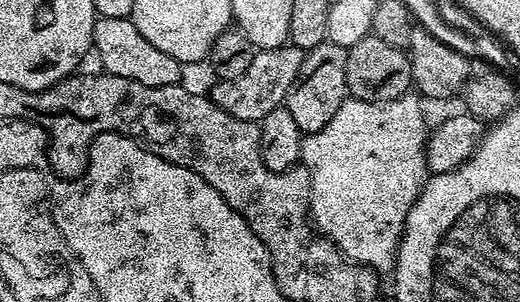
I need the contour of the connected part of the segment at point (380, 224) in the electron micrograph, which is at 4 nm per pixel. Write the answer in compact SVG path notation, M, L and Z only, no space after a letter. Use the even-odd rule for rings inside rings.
M405 93L392 99L389 103L367 103L361 99L351 97L345 98L344 104L330 117L330 121L322 129L304 135L304 144L300 154L302 165L310 173L310 197L312 206L310 208L310 219L315 230L323 238L328 239L340 250L351 262L358 263L362 267L370 267L377 273L391 272L396 262L396 247L400 244L400 234L404 232L404 222L410 213L410 209L416 204L416 199L424 188L426 180L429 178L428 162L420 161L424 156L424 149L430 134L430 123L424 120L424 111L420 108L422 99L419 94Z

